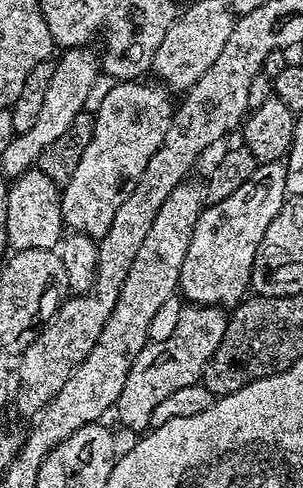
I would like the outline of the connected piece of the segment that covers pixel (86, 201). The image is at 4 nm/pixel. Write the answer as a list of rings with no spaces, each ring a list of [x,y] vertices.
[[[151,79],[120,81],[112,84],[112,89],[100,99],[99,110],[94,110],[93,139],[89,139],[89,147],[85,147],[85,155],[81,155],[81,163],[77,163],[73,175],[61,189],[63,194],[61,215],[64,226],[70,232],[84,233],[96,239],[103,237],[113,223],[113,215],[117,215],[117,207],[125,203],[125,199],[131,194],[131,188],[139,180],[145,167],[149,167],[149,159],[153,159],[153,151],[161,147],[165,139],[165,131],[171,122],[172,94],[162,84],[147,80]]]

